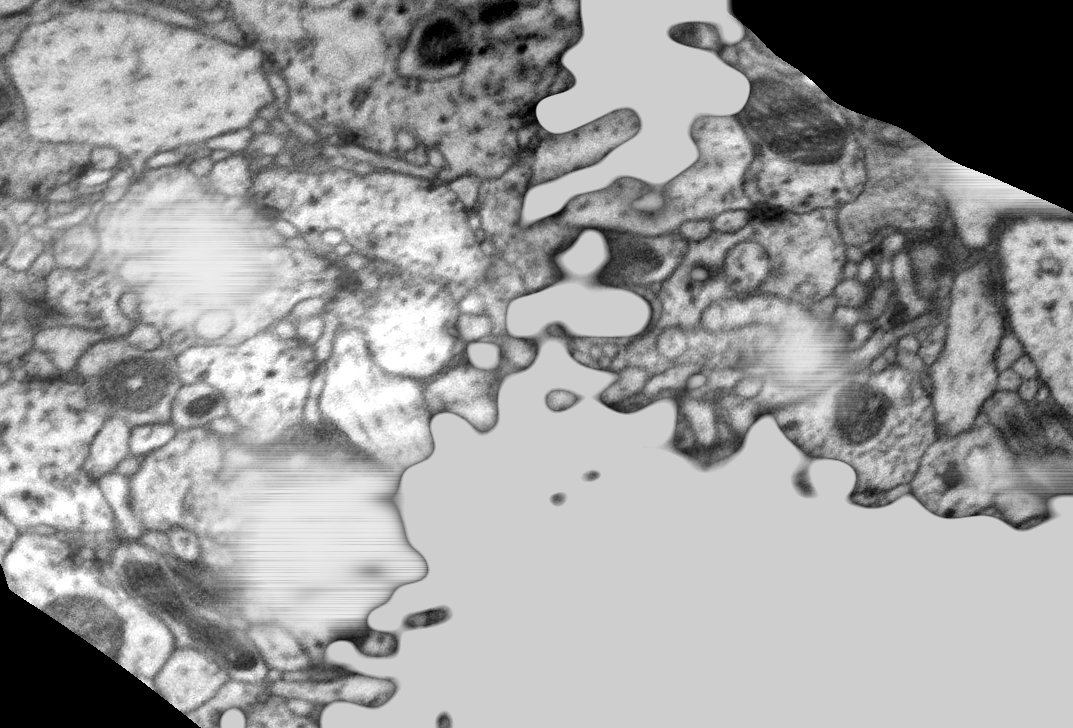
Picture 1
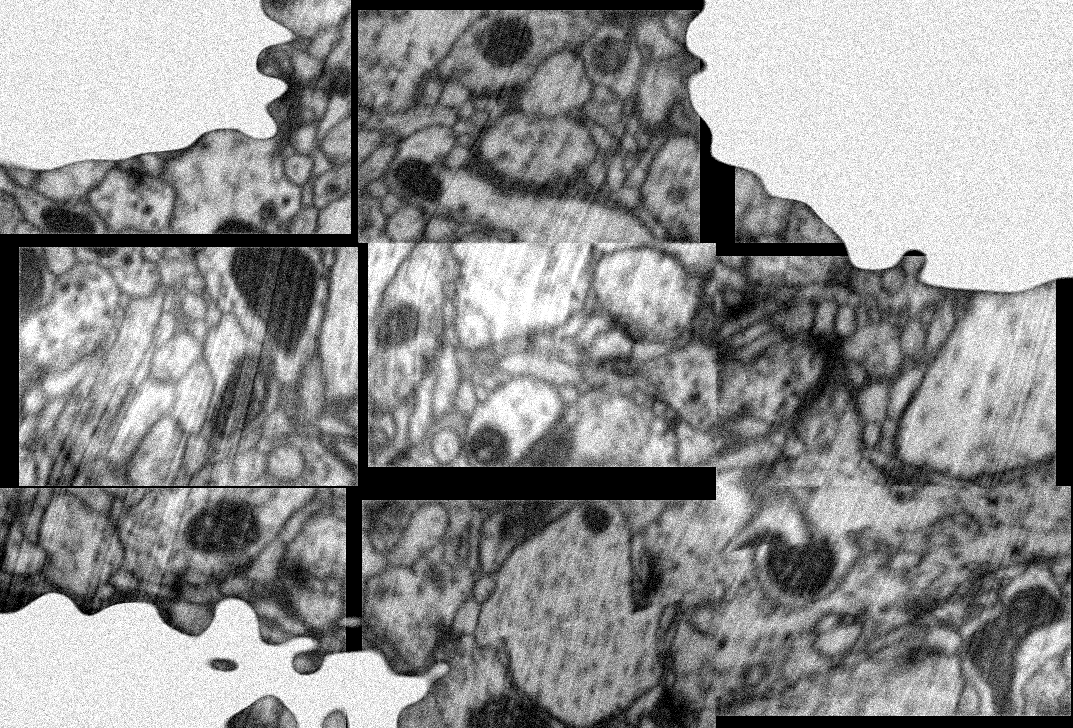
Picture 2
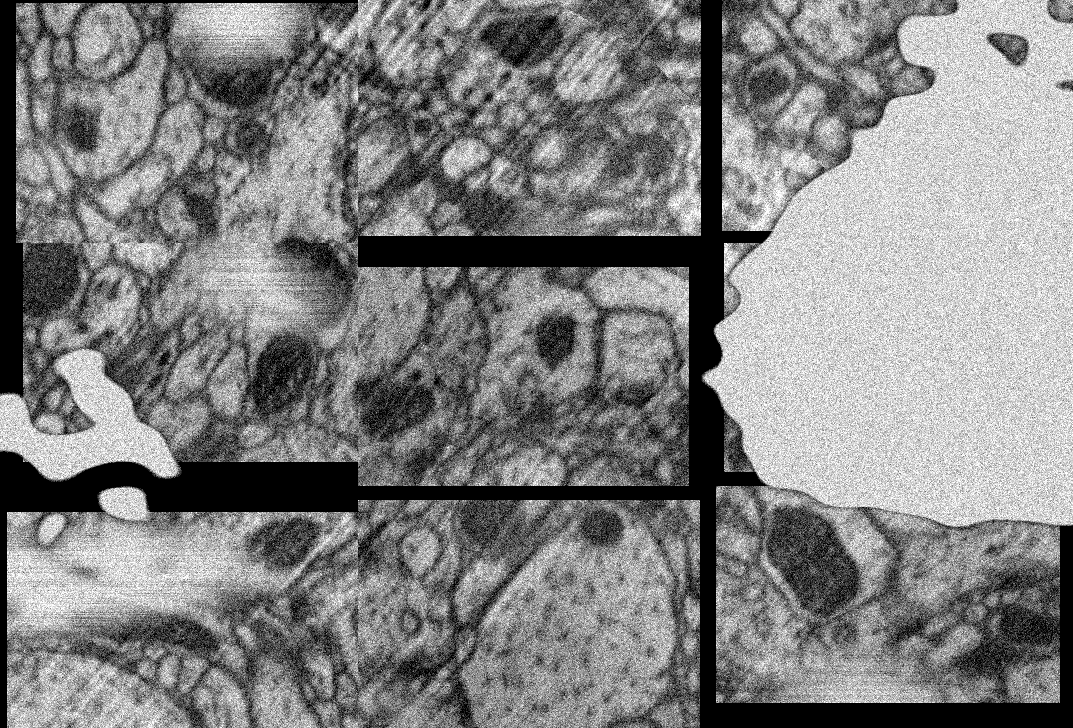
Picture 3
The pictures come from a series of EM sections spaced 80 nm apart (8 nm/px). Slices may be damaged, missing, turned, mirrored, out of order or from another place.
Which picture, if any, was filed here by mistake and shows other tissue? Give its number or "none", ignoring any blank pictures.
none

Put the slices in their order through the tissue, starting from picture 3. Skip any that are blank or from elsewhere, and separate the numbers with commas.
3, 2, 1

